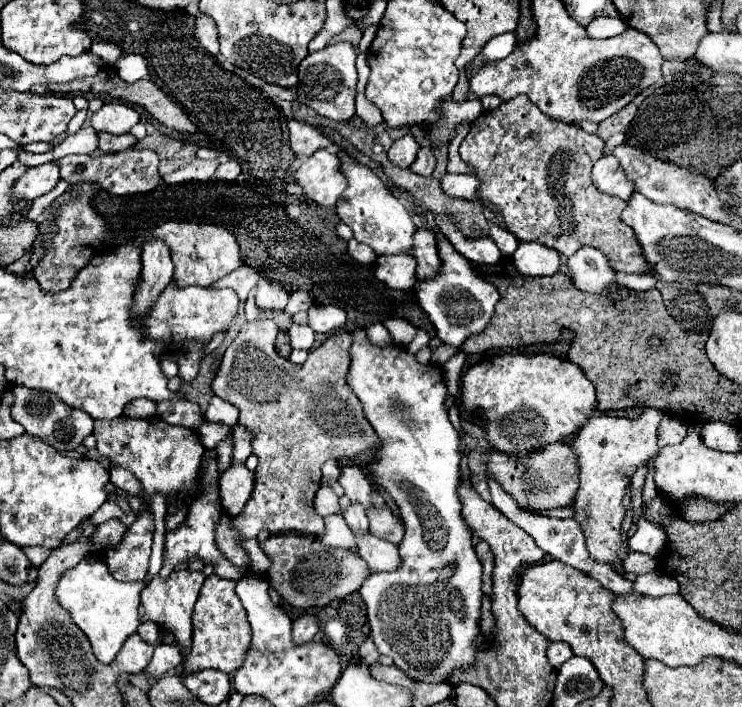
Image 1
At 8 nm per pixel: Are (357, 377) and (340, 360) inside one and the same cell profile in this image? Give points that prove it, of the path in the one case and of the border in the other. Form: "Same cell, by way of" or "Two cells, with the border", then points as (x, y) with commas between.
Two cells, with the border (355, 334), (350, 348), (351, 364), (347, 375), (347, 383), (350, 385), (352, 392), (357, 396), (357, 399), (362, 403), (364, 416), (374, 429)

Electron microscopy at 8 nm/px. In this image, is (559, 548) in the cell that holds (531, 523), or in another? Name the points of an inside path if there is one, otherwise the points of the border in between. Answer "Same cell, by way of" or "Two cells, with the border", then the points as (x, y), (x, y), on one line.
Same cell, by way of (543, 540)

